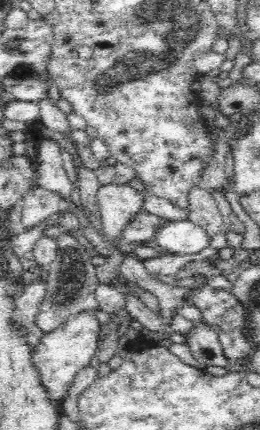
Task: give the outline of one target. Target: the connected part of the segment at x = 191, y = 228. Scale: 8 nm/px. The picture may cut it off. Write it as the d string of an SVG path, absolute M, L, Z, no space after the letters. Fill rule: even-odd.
M175 220L165 224L159 229L153 245L161 253L177 255L194 255L196 258L210 247L211 237L192 221Z

